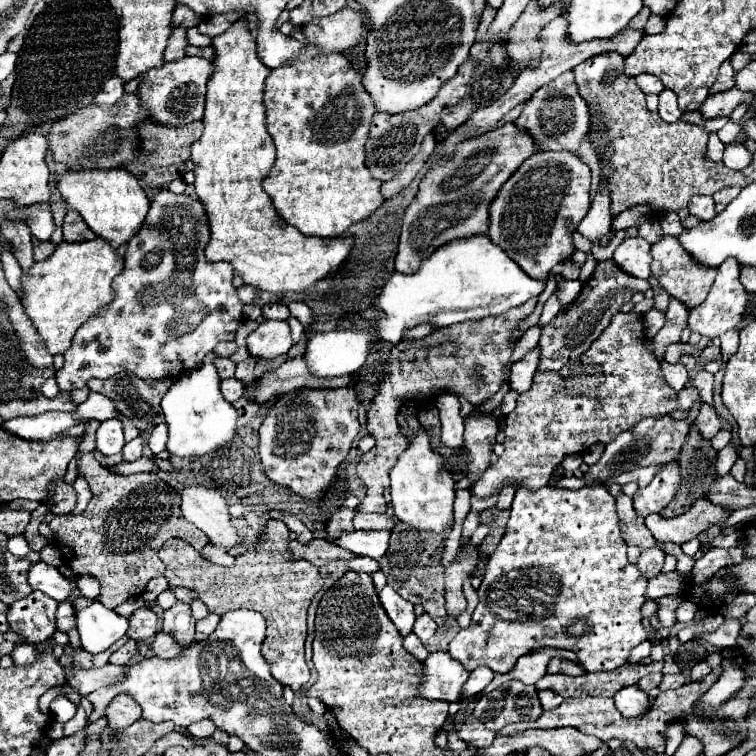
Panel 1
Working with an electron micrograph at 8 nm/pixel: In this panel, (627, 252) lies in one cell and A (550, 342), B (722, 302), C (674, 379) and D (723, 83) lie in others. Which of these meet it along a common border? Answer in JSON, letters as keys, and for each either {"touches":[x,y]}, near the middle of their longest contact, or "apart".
{"A":{"touches":[627,272]},"B":"apart","C":"apart","D":"apart"}

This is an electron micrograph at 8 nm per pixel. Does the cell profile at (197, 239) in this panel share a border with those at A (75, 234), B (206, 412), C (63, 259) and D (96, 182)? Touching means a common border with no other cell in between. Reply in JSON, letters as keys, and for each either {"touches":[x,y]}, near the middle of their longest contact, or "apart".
{"A":"apart","B":{"touches":[187,372]},"C":{"touches":[101,308]},"D":{"touches":[141,222]}}

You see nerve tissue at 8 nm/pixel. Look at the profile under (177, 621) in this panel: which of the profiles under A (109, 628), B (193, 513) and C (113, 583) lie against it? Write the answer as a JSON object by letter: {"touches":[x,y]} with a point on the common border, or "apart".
{"A":"apart","B":"apart","C":"apart"}

